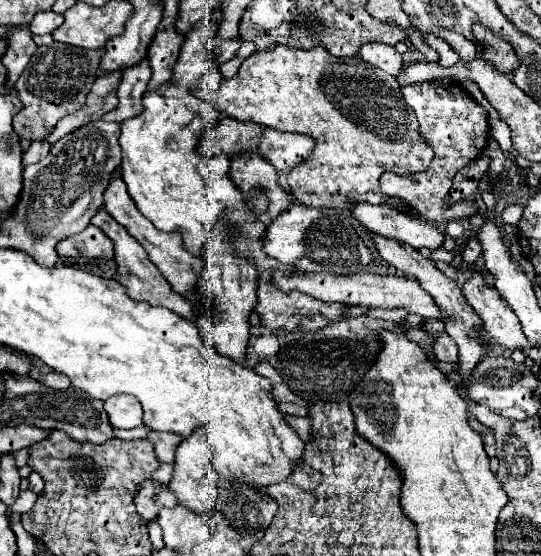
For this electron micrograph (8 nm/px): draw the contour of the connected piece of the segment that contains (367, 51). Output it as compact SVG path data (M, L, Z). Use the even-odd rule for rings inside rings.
M366 44L366 46L362 46L360 48L360 58L366 60L368 64L392 74L392 76L398 76L404 70L402 56L394 48L384 46L384 44Z

